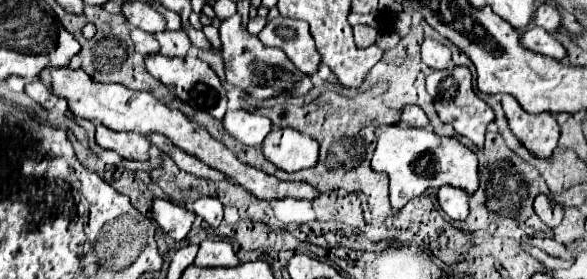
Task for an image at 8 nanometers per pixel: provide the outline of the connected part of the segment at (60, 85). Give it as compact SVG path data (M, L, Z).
M48 68L50 72L50 90L54 96L64 98L70 106L70 110L80 116L80 118L88 118L92 122L100 122L110 130L122 132L122 130L134 130L138 134L164 134L168 136L180 150L198 156L200 160L204 160L206 164L210 164L212 168L220 170L222 174L226 174L232 182L244 186L248 192L252 192L254 196L262 198L262 200L274 200L274 198L306 198L306 200L314 200L318 196L318 192L306 184L306 182L288 182L288 180L278 180L276 176L270 176L254 166L248 166L244 162L240 162L234 152L230 152L222 142L214 140L206 128L202 128L196 122L190 122L182 112L178 110L170 110L166 104L160 104L150 92L134 92L124 88L122 84L100 84L94 82L82 68Z

